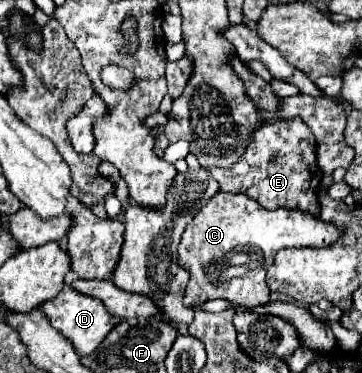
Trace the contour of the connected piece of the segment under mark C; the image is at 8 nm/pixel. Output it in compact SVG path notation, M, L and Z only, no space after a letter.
M218 192L190 222L178 246L178 266L190 272L184 304L204 304L212 298L236 300L242 306L270 302L270 288L264 282L266 270L280 248L328 246L338 240L336 226L322 222L318 216L298 210L262 210L258 202L244 194Z

